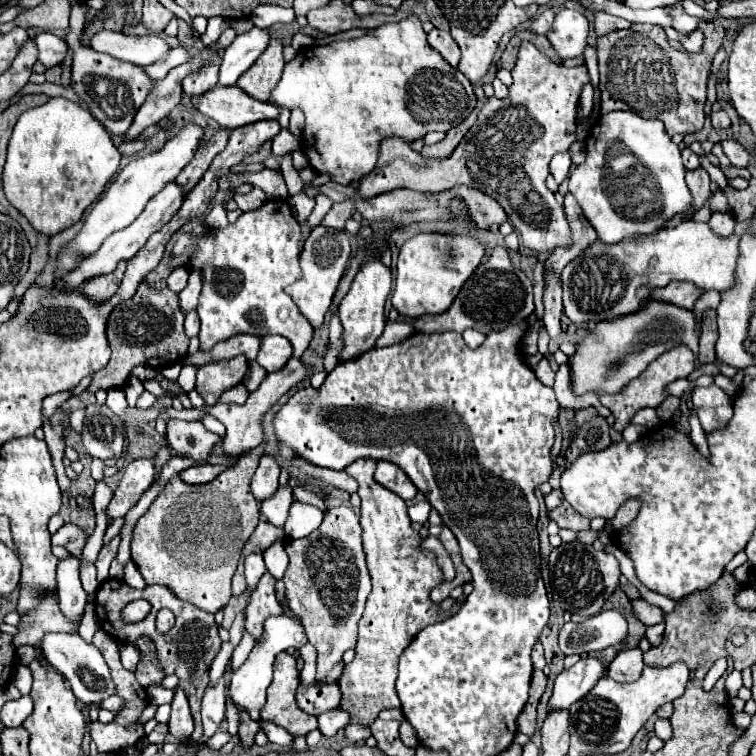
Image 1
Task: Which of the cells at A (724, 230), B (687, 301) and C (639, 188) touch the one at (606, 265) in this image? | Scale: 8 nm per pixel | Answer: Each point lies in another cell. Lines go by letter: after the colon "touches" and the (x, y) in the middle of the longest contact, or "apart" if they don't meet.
A: touches (717, 234)
B: touches (677, 280)
C: touches (618, 241)

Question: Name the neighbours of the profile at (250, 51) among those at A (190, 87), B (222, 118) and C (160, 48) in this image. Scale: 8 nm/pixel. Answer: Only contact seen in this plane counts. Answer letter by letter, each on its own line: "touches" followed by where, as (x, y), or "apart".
A: touches (219, 68)
B: touches (226, 86)
C: apart

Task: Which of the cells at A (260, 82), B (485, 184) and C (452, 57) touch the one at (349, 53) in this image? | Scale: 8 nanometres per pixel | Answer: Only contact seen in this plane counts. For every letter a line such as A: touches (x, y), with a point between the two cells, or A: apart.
A: touches (277, 82)
B: touches (378, 153)
C: touches (439, 53)

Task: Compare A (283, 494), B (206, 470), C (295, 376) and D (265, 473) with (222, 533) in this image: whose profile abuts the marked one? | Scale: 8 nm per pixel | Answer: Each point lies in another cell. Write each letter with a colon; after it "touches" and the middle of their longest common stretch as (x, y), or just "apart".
A: touches (259, 510)
B: touches (198, 484)
C: touches (241, 456)
D: touches (251, 480)

